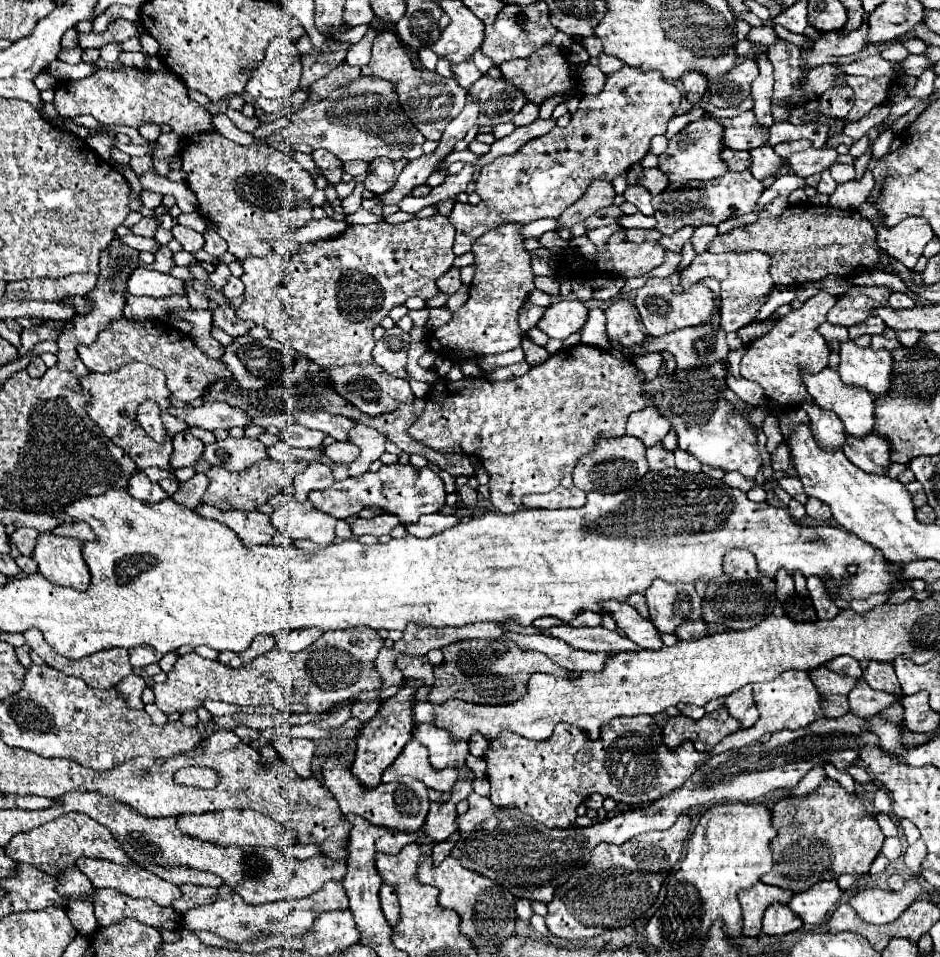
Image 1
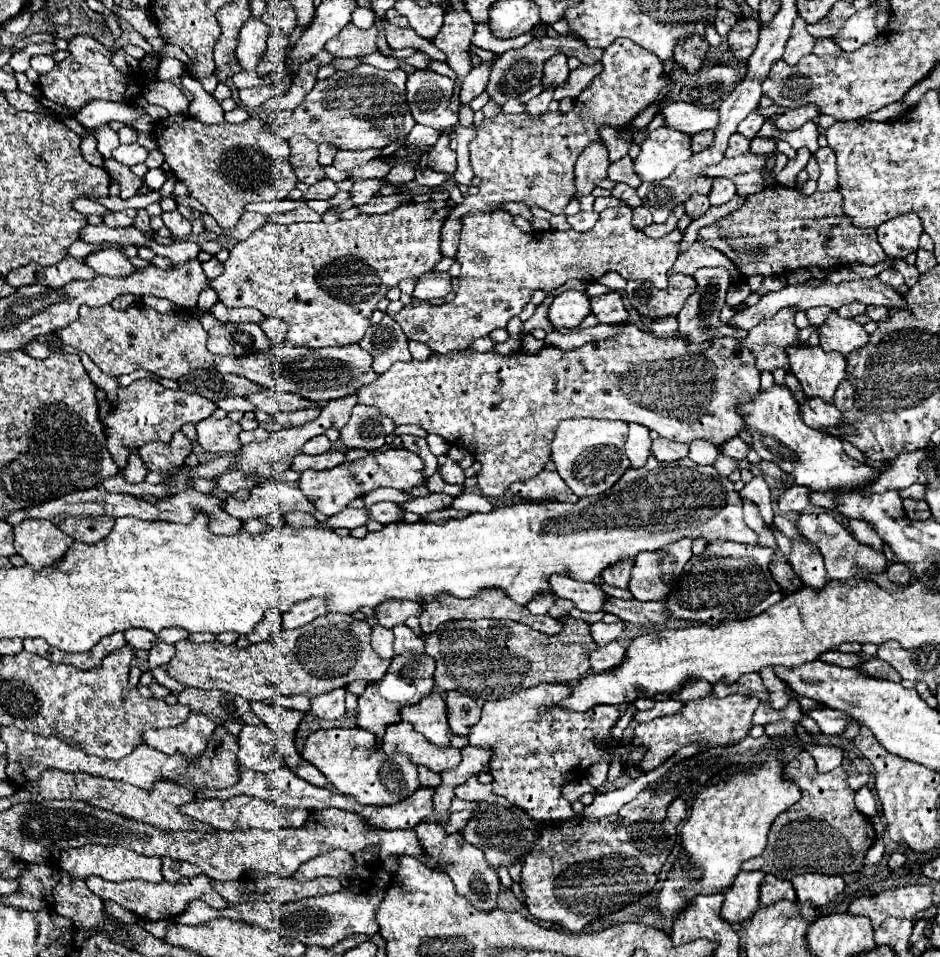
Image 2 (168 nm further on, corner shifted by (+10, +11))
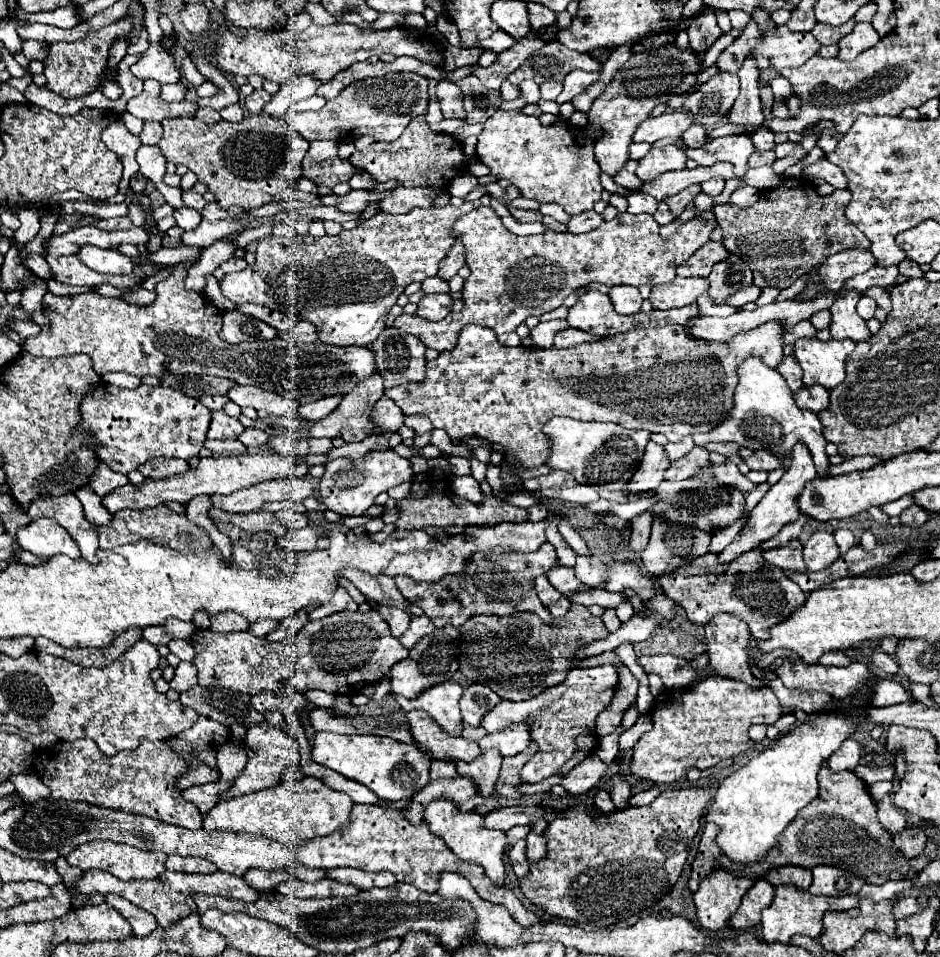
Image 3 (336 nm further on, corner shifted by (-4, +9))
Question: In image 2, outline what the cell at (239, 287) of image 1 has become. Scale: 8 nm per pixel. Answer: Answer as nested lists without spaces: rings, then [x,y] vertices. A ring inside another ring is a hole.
[[[215,256],[209,260],[209,262],[203,262],[203,270],[205,270],[205,274],[207,274],[207,278],[209,280],[213,280],[213,278],[217,278],[219,274],[223,274],[223,262],[219,262]]]

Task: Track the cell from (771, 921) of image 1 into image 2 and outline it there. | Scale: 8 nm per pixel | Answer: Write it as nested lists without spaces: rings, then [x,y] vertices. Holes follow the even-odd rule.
[[[765,874],[765,880],[761,884],[761,904],[769,906],[779,900],[789,900],[789,902],[797,900],[793,884],[789,880],[777,880],[777,876],[773,874]]]

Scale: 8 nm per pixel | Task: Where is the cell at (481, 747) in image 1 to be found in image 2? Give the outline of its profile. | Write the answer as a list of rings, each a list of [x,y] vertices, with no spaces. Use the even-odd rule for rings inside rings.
[[[447,692],[447,718],[453,734],[467,736],[469,730],[481,718],[481,708],[477,706],[475,698],[461,692]]]

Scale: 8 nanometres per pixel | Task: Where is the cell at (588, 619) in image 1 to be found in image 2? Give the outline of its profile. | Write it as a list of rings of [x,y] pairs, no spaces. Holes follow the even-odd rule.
[[[555,598],[555,604],[549,608],[549,616],[551,618],[561,618],[561,616],[565,616],[565,614],[569,614],[569,610],[573,608],[575,604],[571,602],[571,600],[563,600],[563,598]]]

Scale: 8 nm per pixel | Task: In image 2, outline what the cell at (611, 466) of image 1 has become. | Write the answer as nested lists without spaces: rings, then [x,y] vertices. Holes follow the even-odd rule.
[[[565,420],[557,426],[555,438],[551,442],[551,460],[559,476],[577,496],[595,496],[611,488],[623,472],[629,468],[629,460],[625,460],[625,440],[627,440],[627,424],[613,420]]]

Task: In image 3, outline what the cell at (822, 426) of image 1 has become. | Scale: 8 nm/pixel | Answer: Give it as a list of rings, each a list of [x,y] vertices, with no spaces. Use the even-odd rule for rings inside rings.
[[[793,356],[783,358],[783,360],[779,362],[779,366],[777,366],[777,372],[787,380],[787,384],[791,386],[791,390],[799,392],[799,390],[803,390],[803,388],[805,388],[801,366],[799,366],[799,362],[797,362]]]

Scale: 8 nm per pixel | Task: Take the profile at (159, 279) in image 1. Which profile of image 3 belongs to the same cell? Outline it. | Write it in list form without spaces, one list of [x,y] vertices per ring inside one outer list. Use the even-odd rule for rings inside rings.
[[[83,246],[81,252],[77,254],[83,264],[87,264],[91,270],[99,274],[131,274],[135,260],[121,254],[119,250],[101,250],[97,246]]]

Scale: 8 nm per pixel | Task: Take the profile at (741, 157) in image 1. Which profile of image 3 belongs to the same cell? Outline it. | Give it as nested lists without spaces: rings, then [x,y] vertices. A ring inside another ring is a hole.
[[[695,124],[695,126],[691,126],[691,128],[683,134],[683,142],[685,142],[689,148],[699,148],[699,146],[703,146],[703,144],[709,142],[707,130],[705,130],[703,126]]]

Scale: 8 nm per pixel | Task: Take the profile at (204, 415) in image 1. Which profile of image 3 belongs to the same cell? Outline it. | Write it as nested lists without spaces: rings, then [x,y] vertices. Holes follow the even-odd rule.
[[[99,382],[81,402],[81,426],[95,436],[97,456],[115,472],[129,474],[149,458],[193,458],[203,448],[205,434],[211,424],[211,410],[197,398],[175,388],[141,384],[135,390],[117,388]]]

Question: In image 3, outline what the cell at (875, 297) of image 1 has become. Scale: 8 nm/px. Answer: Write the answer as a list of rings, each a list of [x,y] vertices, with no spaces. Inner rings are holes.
[[[819,310],[817,314],[813,314],[813,316],[811,316],[811,324],[813,324],[817,330],[829,328],[829,324],[831,324],[831,310]]]

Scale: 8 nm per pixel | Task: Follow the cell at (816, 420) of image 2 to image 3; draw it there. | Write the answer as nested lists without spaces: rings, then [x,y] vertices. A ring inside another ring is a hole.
[[[805,386],[801,392],[795,394],[795,400],[799,408],[819,414],[829,406],[829,392],[823,386]]]

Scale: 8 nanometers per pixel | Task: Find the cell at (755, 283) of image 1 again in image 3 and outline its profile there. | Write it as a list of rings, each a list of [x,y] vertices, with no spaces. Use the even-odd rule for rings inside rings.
[[[707,242],[705,246],[701,246],[699,252],[695,252],[687,262],[677,268],[677,276],[709,276],[711,268],[717,262],[723,262],[727,254],[729,252],[721,242]]]

